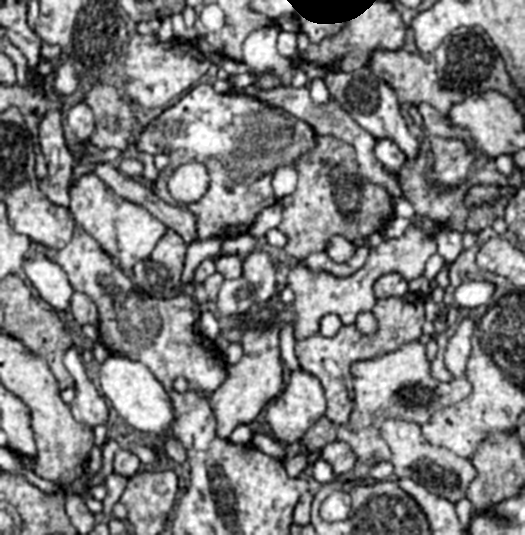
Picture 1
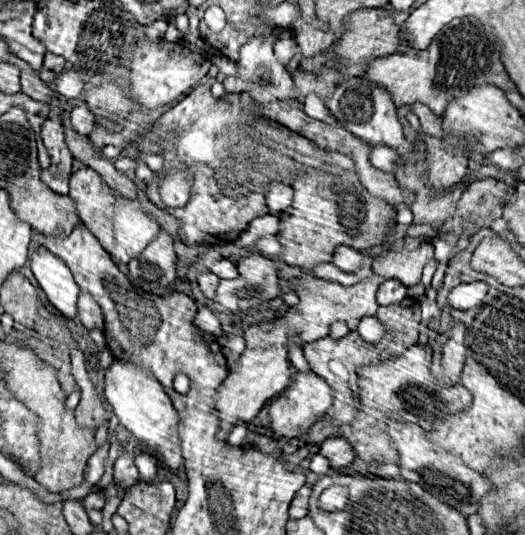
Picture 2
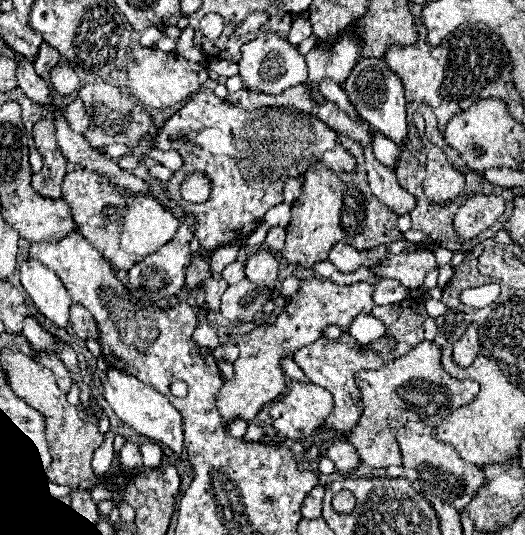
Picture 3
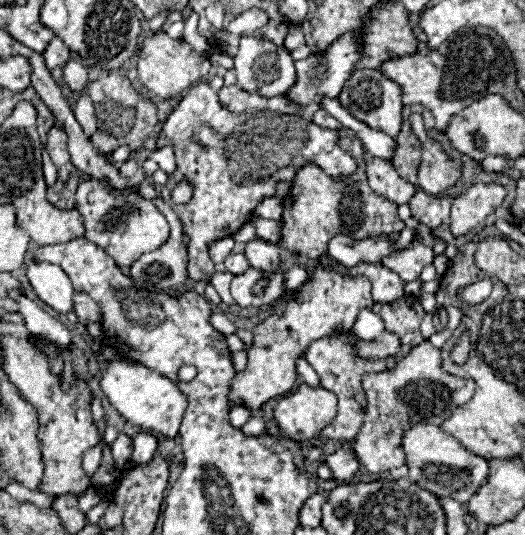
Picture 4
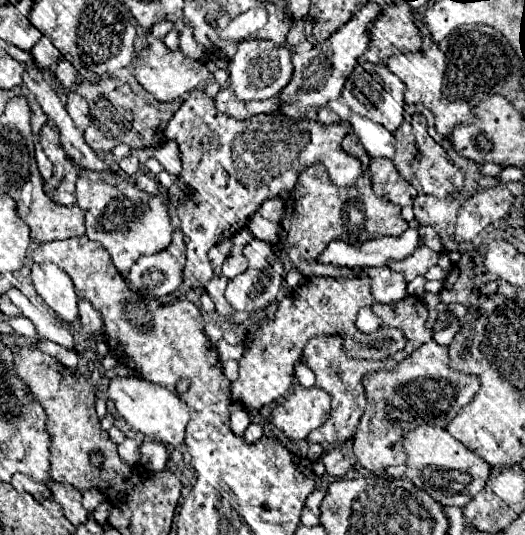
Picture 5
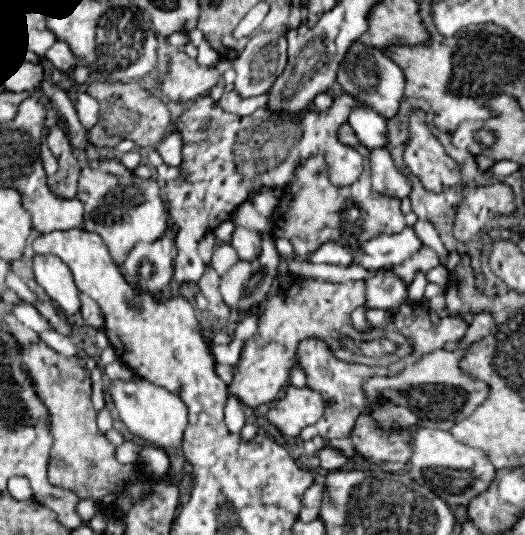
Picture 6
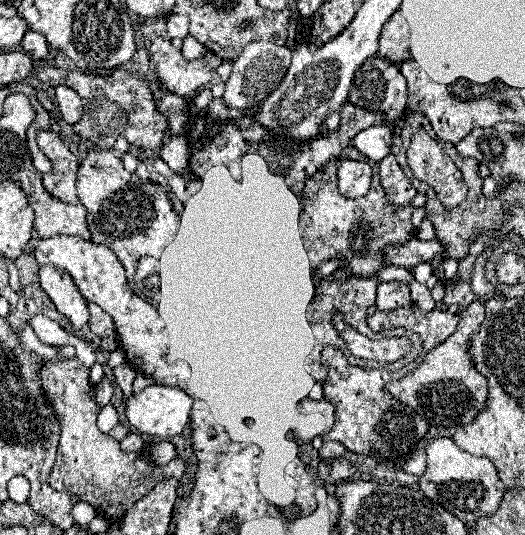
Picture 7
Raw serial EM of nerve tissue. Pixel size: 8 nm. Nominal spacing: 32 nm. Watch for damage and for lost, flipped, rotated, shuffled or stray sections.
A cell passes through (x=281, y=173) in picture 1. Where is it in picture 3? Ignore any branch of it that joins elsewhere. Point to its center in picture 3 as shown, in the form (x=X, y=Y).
(x=292, y=191)

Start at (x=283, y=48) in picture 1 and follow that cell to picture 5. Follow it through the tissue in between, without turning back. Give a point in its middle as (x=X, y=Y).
(x=297, y=36)

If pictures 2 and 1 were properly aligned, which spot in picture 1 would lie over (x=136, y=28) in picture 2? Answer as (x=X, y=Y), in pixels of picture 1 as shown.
(x=130, y=25)

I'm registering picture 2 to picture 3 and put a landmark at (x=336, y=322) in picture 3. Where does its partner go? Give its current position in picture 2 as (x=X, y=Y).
(x=345, y=320)

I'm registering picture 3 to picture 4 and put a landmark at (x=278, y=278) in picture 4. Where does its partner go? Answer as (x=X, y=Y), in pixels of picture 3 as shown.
(x=273, y=287)

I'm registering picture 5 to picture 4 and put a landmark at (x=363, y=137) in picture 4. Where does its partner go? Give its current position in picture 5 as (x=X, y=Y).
(x=364, y=136)

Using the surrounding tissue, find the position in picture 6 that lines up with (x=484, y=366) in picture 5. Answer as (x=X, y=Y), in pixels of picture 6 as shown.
(x=492, y=376)

